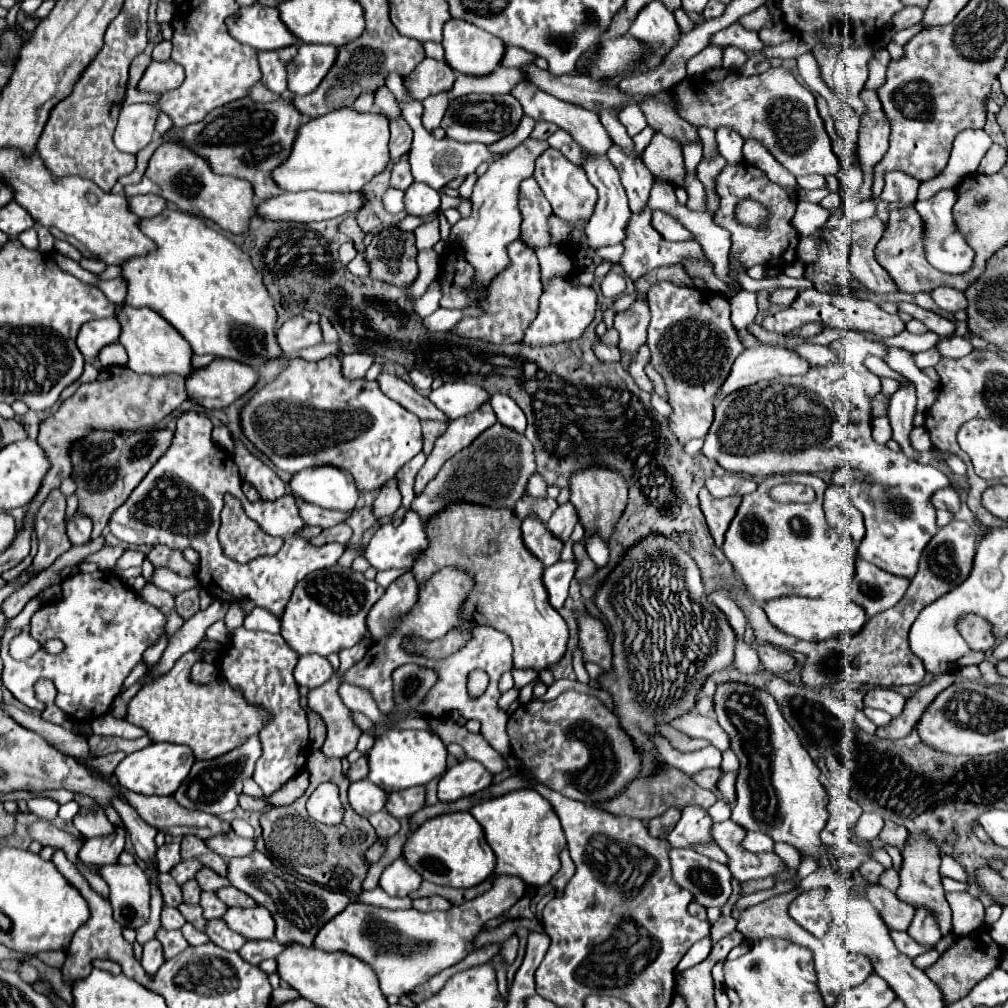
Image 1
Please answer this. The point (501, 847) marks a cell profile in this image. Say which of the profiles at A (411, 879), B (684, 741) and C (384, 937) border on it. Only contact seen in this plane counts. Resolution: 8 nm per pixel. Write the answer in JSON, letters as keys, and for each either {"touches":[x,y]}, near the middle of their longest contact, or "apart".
{"A":"apart","B":"apart","C":{"touches":[513,875]}}

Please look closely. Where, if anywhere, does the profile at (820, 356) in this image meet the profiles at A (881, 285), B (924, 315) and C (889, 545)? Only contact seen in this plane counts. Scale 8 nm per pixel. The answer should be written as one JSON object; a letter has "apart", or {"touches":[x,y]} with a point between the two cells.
{"A":"apart","B":"apart","C":{"touches":[823,365]}}

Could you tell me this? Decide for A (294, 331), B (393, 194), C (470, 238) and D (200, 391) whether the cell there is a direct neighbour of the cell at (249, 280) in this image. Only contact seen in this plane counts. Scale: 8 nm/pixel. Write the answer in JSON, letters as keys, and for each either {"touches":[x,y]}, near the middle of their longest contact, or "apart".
{"A":{"touches":[277,341]},"B":"apart","C":"apart","D":{"touches":[237,361]}}

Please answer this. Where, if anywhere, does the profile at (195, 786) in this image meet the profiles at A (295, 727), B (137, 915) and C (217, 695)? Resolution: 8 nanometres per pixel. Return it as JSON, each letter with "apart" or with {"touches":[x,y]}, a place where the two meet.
{"A":{"touches":[261,755]},"B":"apart","C":{"touches":[228,751]}}

